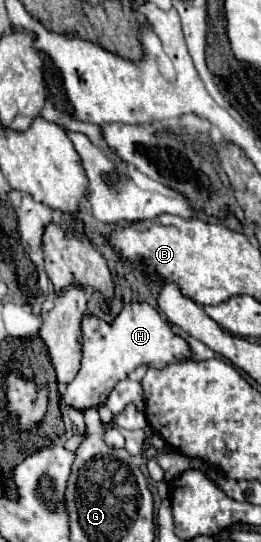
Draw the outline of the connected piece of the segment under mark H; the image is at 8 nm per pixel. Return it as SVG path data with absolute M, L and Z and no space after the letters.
M131 302L125 304L121 314L113 320L113 324L107 324L99 318L85 316L83 318L83 362L77 378L67 384L67 390L63 394L63 400L77 408L97 408L105 404L109 392L113 386L127 378L129 372L133 372L141 364L149 364L151 368L163 368L173 362L189 360L191 352L187 342L177 336L171 326L159 316L155 308L143 302Z

